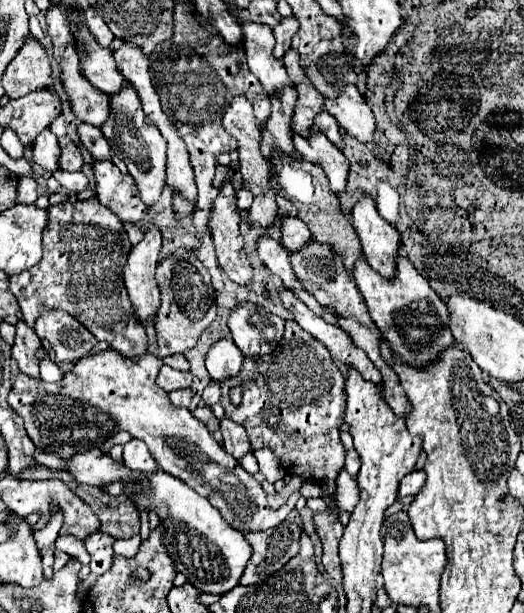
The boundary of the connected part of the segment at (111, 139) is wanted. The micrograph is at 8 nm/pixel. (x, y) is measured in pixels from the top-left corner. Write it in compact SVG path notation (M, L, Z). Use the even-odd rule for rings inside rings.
M123 81L121 89L113 95L109 95L109 117L107 121L99 127L107 143L111 143L111 149L117 153L119 159L129 169L129 175L135 179L135 185L141 193L141 199L147 205L153 205L165 187L165 149L167 143L159 129L149 121L149 117L141 109L141 101L137 97L135 87L129 81Z

